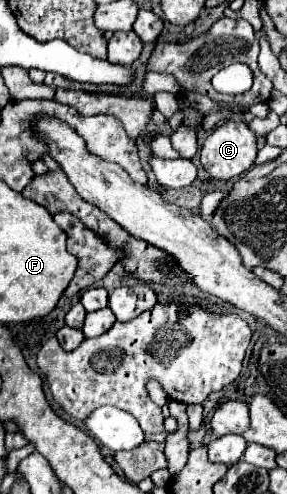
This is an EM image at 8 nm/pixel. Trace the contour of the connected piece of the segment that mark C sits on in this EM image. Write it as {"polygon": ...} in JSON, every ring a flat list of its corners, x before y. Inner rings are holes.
{"polygon":[[225,121,213,129,201,147,201,165,213,179,233,179,251,169,257,157,257,137,245,121]]}

